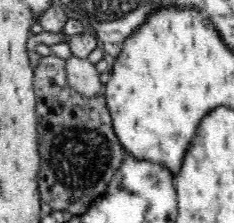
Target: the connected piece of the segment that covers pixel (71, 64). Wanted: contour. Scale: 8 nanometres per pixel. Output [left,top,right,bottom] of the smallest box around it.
[63,55,104,97]

